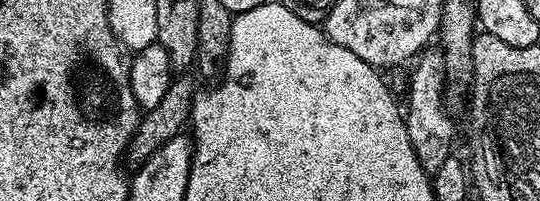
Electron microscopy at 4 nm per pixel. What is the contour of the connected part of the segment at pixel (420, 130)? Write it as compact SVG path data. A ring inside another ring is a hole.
M429 48L416 59L417 67L409 78L409 99L403 102L403 113L407 124L407 136L411 136L411 148L419 156L419 164L432 172L454 153L453 122L445 111L445 56L440 49Z

